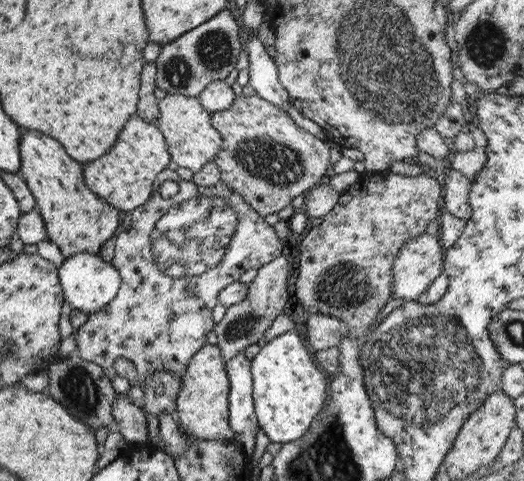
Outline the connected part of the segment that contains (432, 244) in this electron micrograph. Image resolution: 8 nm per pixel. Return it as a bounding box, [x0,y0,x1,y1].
[391,234,444,301]

